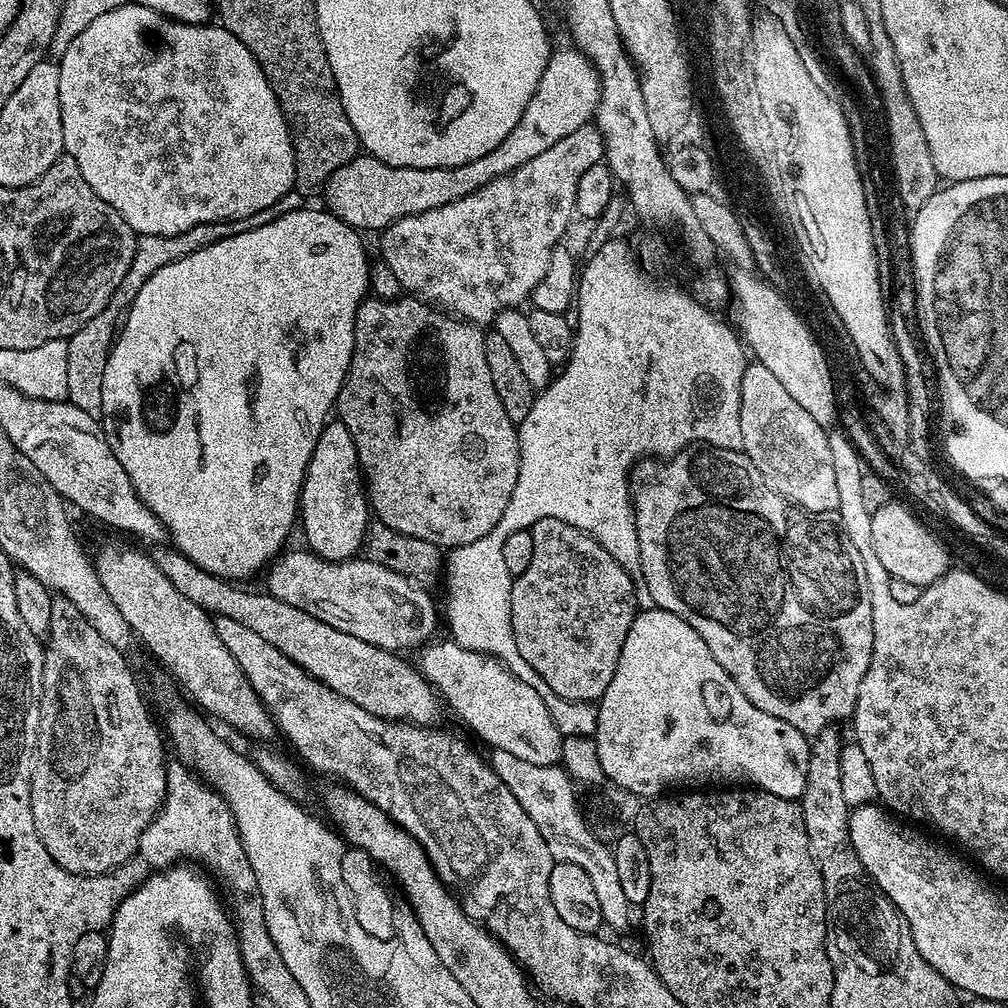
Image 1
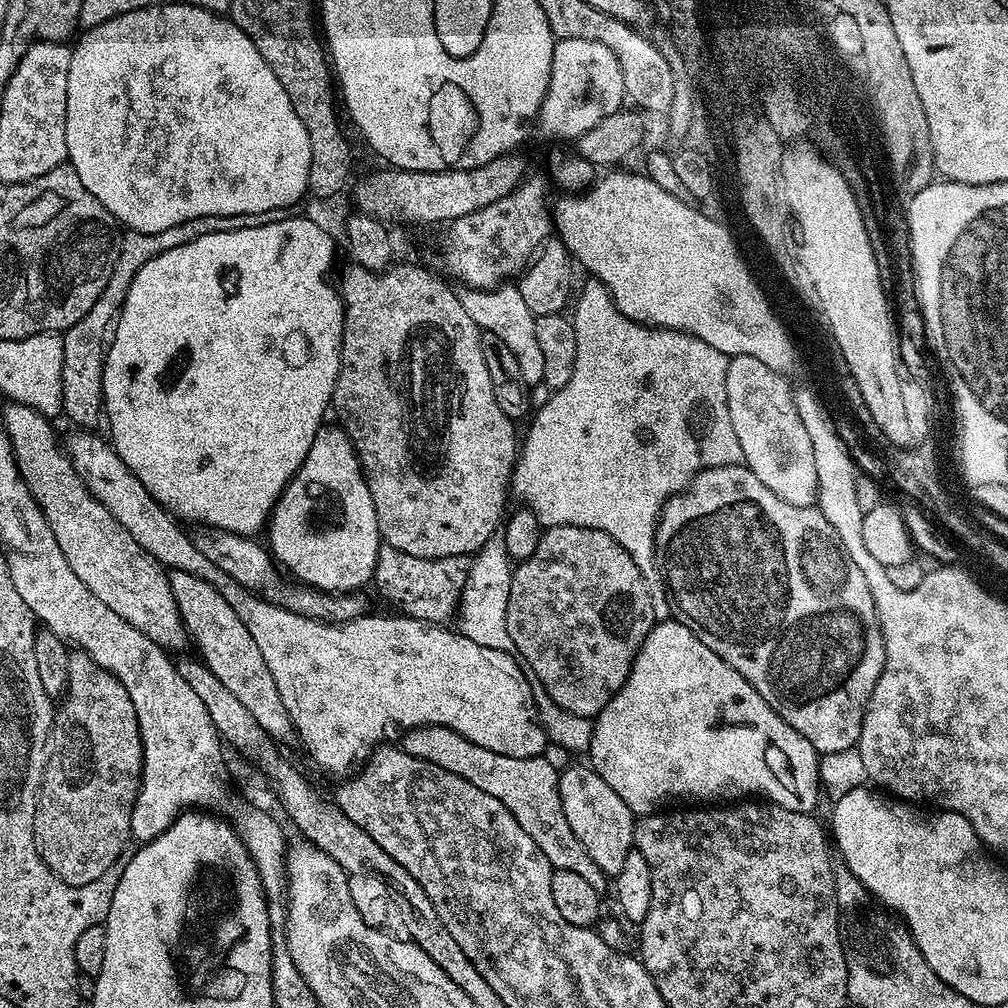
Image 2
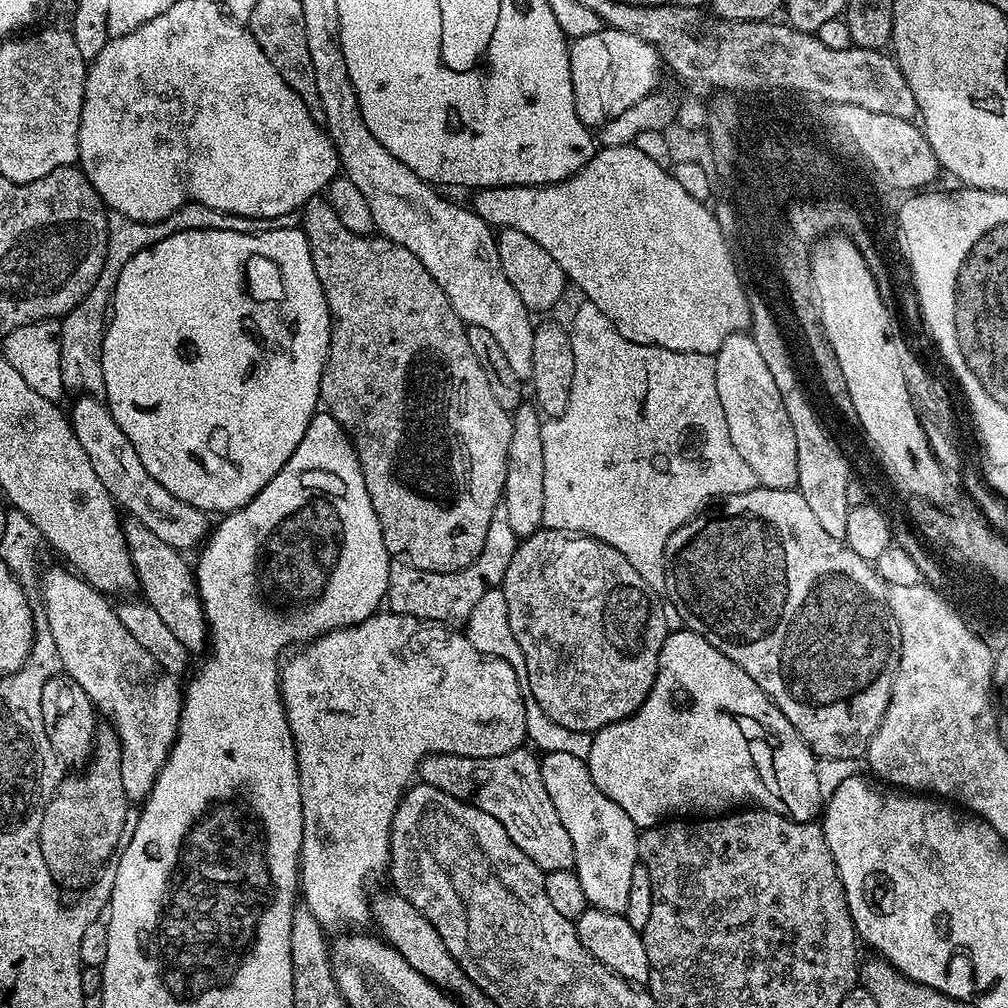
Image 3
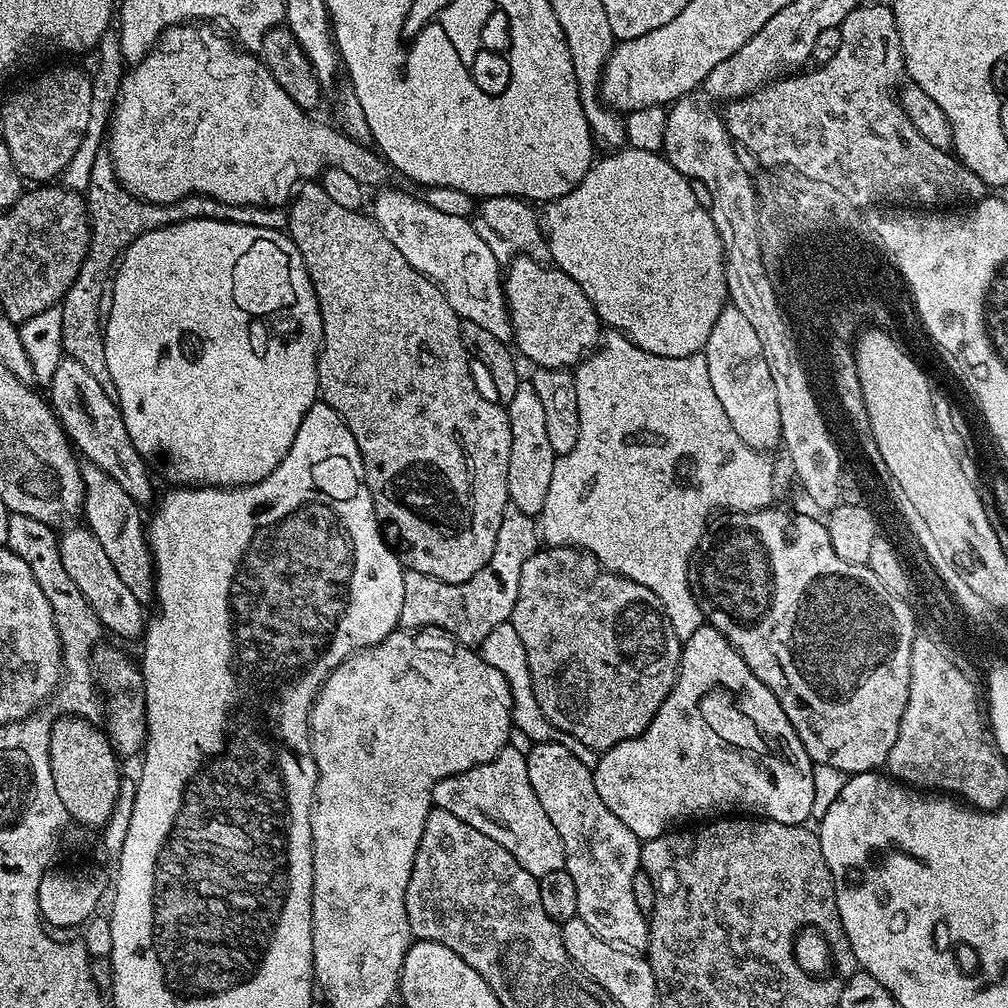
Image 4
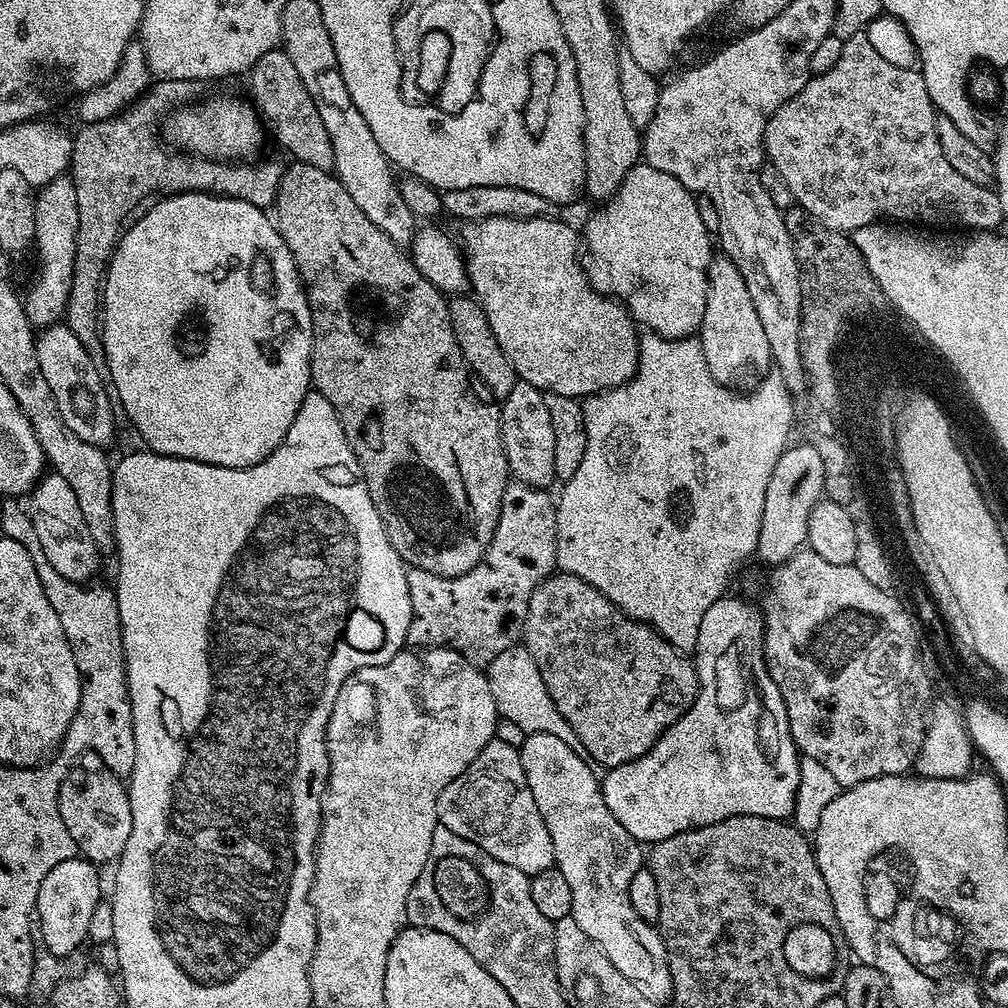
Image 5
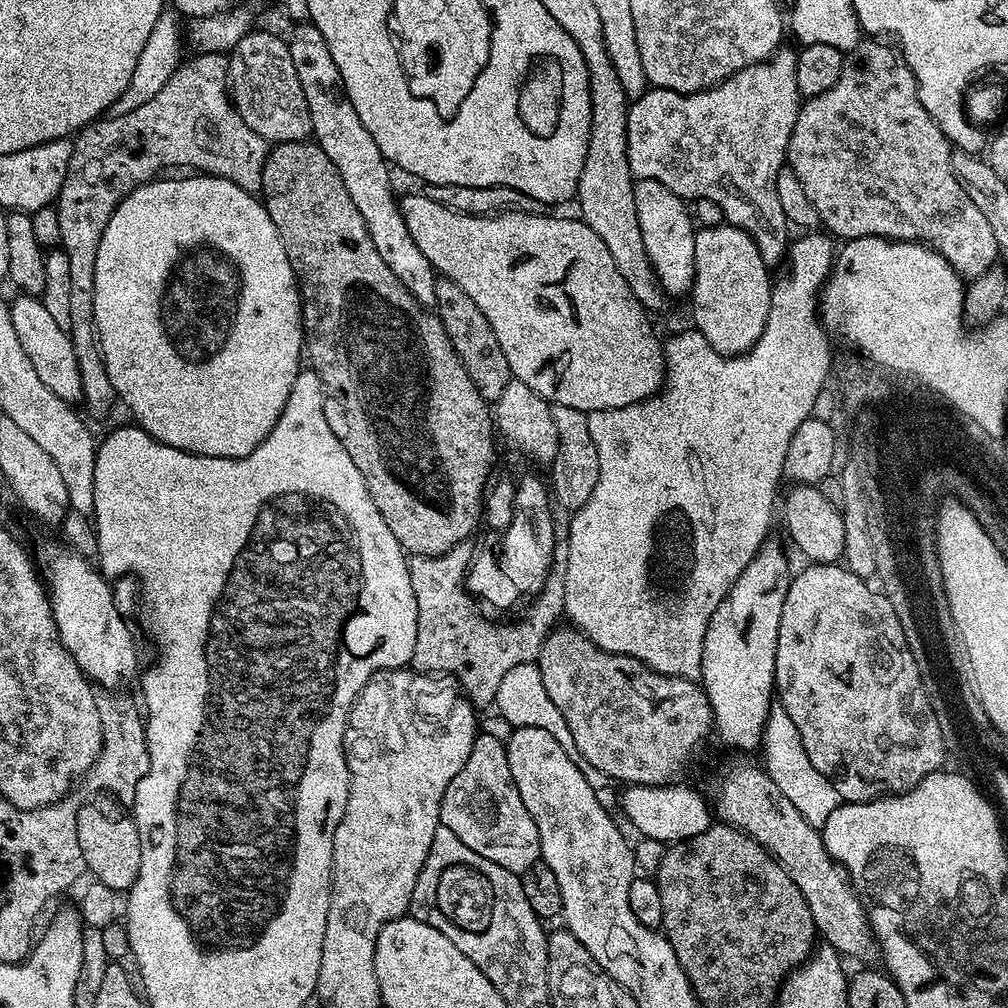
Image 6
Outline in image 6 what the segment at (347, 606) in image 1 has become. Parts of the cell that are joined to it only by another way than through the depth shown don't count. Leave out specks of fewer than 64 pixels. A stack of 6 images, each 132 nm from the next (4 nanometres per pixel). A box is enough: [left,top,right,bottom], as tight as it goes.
[10,294,84,405]

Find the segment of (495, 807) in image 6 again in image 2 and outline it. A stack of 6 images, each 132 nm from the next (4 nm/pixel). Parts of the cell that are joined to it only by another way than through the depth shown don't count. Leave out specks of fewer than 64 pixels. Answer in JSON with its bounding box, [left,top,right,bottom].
[402,724,609,893]

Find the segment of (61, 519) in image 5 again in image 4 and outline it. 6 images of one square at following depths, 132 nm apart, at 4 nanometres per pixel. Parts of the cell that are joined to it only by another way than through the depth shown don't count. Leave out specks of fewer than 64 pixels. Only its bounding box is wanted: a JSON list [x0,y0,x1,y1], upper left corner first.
[58,526,146,640]

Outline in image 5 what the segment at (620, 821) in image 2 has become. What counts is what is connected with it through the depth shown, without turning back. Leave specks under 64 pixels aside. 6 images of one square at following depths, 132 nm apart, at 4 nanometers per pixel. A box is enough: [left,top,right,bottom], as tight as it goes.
[519,732,672,1006]

